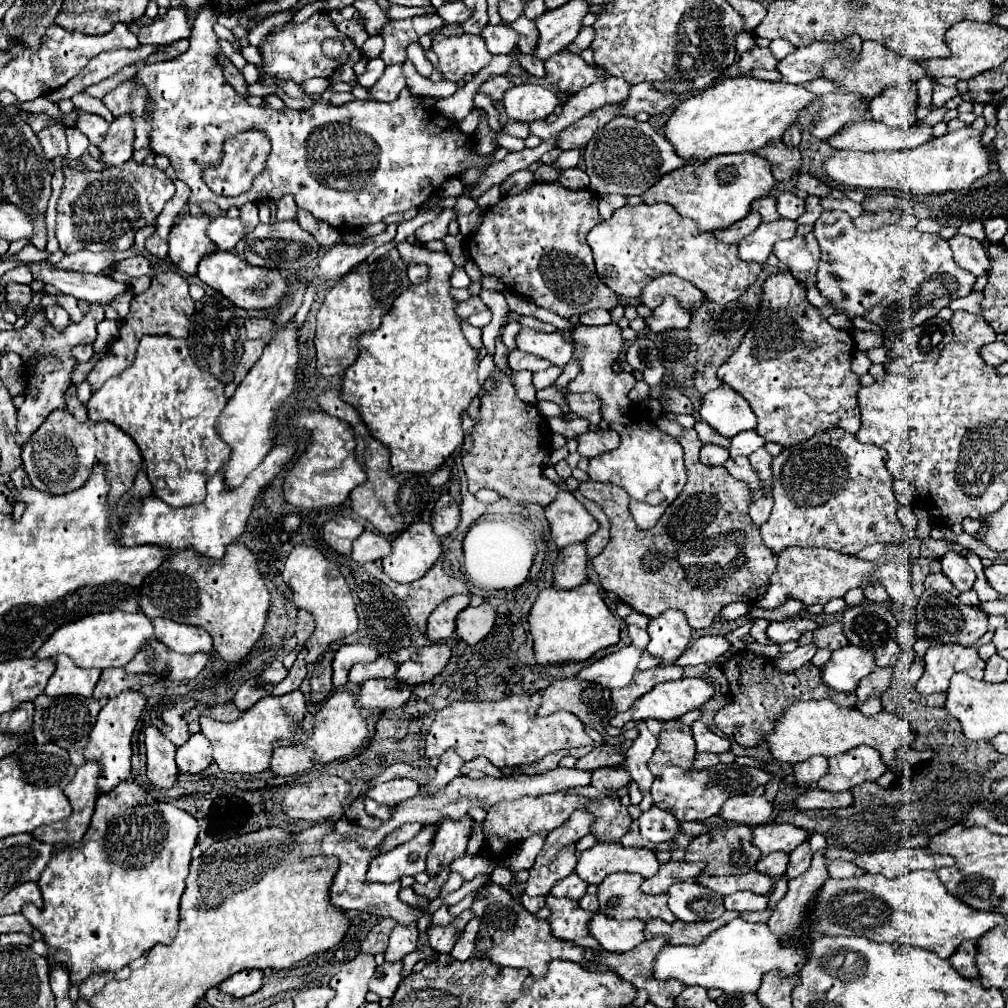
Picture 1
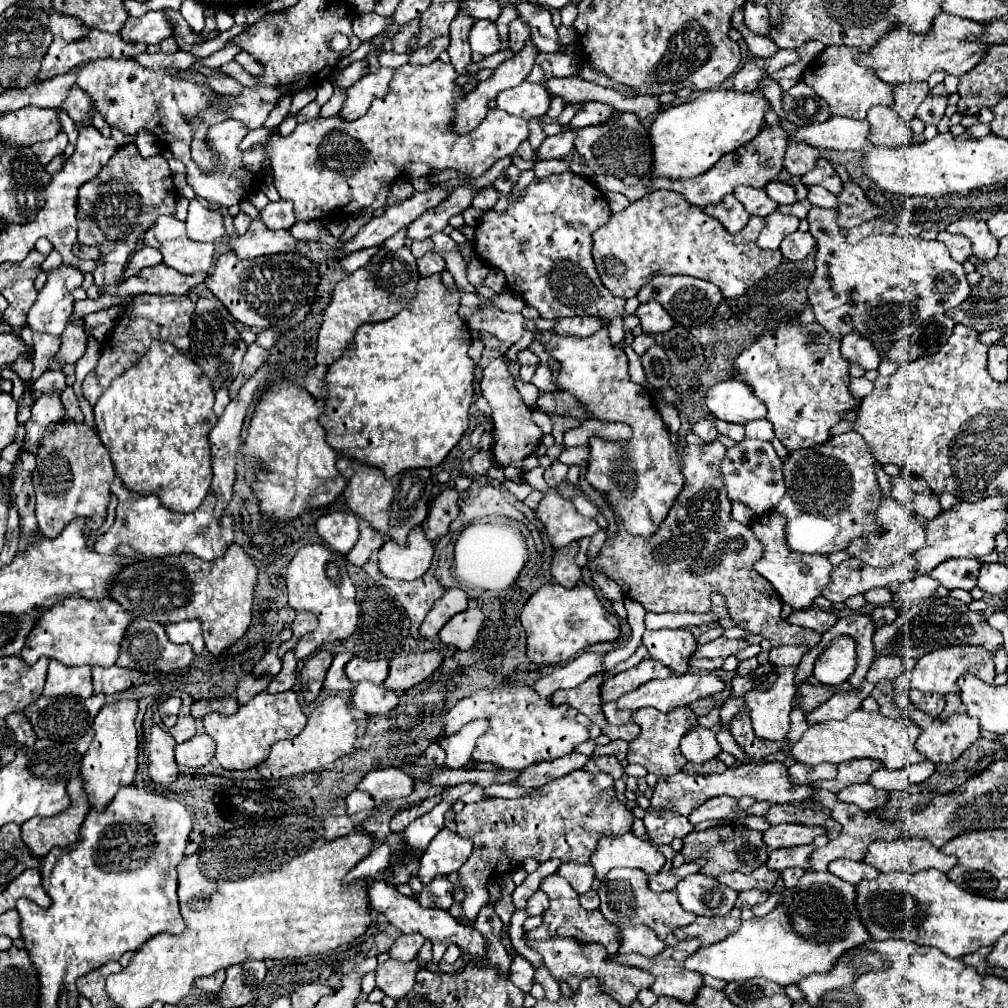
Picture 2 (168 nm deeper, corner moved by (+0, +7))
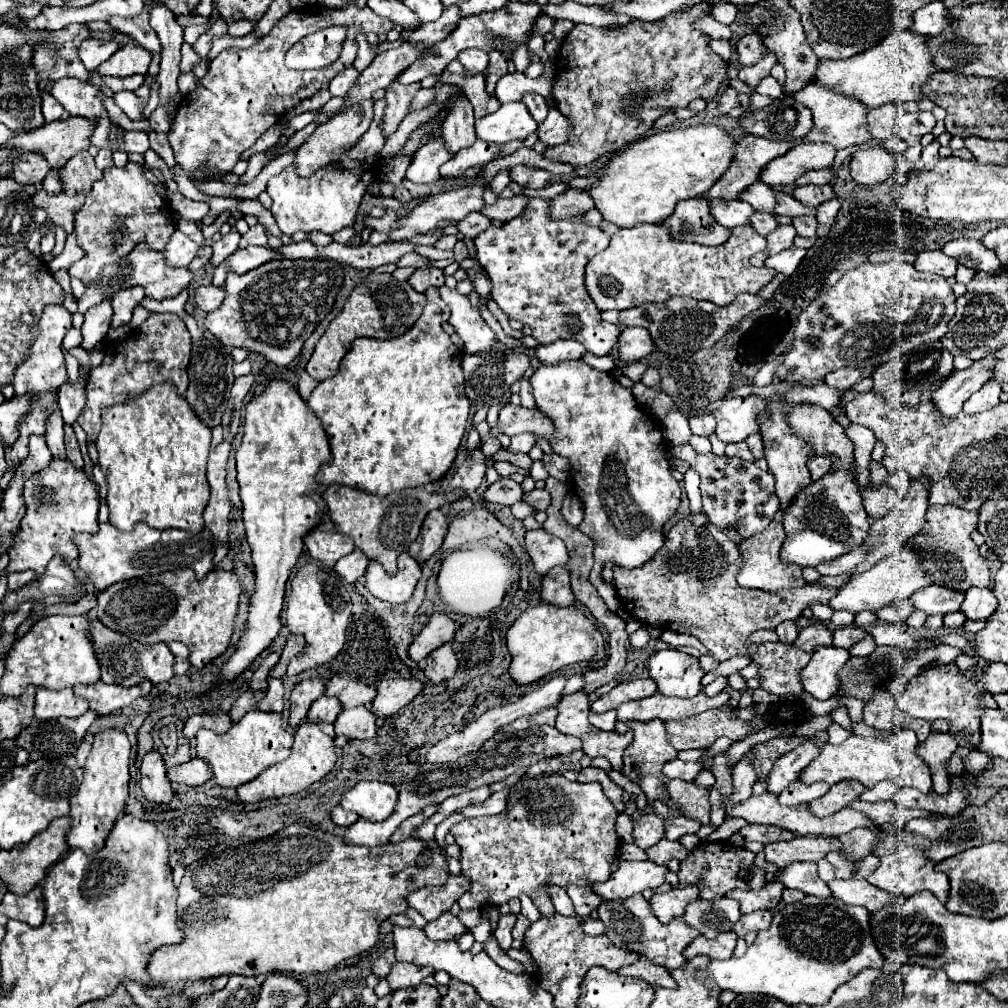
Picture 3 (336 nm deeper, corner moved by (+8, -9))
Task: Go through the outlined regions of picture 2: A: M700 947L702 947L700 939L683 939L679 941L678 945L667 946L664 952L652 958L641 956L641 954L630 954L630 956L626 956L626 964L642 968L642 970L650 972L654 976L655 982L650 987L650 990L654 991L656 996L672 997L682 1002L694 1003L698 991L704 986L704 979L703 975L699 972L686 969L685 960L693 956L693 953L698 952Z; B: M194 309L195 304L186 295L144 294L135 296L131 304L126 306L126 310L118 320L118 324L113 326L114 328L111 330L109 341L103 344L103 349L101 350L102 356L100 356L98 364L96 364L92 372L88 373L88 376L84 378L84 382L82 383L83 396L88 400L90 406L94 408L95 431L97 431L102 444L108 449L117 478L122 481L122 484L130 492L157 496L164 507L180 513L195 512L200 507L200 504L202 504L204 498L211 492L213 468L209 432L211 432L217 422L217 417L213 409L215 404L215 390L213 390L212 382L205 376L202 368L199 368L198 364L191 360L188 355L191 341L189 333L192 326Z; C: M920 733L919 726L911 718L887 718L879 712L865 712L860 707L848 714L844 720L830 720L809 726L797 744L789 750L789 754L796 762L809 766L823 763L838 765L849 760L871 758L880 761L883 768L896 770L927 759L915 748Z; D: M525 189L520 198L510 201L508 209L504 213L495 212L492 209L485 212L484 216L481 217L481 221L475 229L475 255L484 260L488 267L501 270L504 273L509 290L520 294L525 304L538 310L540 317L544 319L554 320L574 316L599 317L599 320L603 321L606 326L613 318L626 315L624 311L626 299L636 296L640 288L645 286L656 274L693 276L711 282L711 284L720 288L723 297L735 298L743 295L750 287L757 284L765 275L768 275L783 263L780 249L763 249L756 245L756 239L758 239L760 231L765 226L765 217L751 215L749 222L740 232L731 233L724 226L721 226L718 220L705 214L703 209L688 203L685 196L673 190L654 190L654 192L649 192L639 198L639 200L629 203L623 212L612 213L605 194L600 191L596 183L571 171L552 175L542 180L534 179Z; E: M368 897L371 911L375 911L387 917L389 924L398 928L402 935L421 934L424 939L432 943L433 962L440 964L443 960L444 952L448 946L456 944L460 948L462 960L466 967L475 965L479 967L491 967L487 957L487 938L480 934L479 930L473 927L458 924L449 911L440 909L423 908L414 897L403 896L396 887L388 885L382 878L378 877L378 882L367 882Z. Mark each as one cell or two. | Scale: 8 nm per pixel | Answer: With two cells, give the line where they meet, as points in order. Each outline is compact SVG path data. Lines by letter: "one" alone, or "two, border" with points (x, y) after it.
A: one
B: two, border (187, 353), (179, 351), (171, 343), (155, 340), (138, 361), (110, 382), (94, 407)
C: one
D: two, border (612, 213), (609, 219), (591, 236), (591, 255), (601, 283), (612, 294), (625, 299)
E: one

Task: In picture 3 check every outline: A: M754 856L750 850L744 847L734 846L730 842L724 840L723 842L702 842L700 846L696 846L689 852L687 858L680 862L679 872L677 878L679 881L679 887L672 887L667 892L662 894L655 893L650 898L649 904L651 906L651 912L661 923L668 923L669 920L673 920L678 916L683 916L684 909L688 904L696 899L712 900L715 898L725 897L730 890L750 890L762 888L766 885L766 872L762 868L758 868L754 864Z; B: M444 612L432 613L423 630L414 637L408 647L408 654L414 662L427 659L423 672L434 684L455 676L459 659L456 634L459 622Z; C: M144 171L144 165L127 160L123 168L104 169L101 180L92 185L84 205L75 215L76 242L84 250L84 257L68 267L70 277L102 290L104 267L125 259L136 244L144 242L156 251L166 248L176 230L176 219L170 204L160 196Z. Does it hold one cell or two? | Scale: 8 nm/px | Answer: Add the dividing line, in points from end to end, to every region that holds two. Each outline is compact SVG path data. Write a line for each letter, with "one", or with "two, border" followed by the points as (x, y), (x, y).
A: two, border (679, 887), (692, 883), (698, 889), (699, 898)
B: two, border (455, 640), (450, 640), (438, 646), (427, 658)
C: one

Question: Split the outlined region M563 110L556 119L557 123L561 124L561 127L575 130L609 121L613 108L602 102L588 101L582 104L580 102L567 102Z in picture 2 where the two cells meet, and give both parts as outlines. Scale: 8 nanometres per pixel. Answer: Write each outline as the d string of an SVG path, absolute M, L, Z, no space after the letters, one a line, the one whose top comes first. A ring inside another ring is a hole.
M583 102L579 112L576 112L575 119L568 123L567 129L579 129L587 126L595 126L609 121L613 108L602 102Z
M567 102L564 107L564 111L559 114L560 116L556 119L561 127L567 127L568 123L571 123L572 119L575 119L576 112L579 112L582 104L580 102Z

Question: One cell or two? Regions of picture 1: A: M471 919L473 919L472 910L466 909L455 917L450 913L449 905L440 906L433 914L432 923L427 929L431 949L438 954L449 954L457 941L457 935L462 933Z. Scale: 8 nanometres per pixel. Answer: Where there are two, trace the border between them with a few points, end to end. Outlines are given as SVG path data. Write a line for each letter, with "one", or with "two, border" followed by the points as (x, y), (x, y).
A: two, border (457, 917), (445, 926), (437, 925), (430, 928)

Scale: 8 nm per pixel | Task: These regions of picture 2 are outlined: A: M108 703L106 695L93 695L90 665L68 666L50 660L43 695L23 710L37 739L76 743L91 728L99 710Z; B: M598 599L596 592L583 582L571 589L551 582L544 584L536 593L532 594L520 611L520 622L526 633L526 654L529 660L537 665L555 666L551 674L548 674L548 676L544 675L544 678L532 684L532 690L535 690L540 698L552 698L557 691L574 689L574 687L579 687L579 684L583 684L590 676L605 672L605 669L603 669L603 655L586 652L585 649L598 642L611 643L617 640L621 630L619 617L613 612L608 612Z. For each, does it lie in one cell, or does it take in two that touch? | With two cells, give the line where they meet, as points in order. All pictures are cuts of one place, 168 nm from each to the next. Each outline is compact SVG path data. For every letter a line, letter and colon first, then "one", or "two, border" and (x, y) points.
A: two, border (43, 695), (78, 695), (80, 697), (93, 695)
B: two, border (584, 651), (579, 652), (566, 662), (555, 666)

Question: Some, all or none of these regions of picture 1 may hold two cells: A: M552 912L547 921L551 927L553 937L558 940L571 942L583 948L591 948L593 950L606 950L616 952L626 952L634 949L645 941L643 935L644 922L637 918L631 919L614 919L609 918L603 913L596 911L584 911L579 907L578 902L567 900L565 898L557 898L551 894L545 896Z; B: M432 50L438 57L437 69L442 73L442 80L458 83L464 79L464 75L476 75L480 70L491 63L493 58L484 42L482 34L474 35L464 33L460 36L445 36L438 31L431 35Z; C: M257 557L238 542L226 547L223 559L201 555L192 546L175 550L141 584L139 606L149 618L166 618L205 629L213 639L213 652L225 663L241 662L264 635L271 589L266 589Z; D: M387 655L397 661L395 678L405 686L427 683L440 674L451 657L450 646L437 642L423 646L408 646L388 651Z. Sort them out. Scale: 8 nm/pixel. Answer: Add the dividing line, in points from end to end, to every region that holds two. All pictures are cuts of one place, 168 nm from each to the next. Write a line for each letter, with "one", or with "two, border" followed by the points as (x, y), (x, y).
A: two, border (593, 913), (586, 923), (587, 928), (603, 949)
B: one
C: one
D: one

